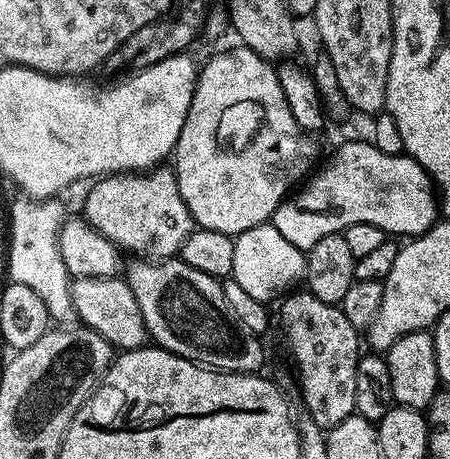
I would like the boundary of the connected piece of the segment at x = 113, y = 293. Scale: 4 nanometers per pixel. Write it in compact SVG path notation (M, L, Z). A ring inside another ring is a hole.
M125 277L76 278L70 283L70 294L77 321L104 336L115 351L138 350L147 345L144 316L140 316L140 304L136 304L136 296L132 296L132 288Z

